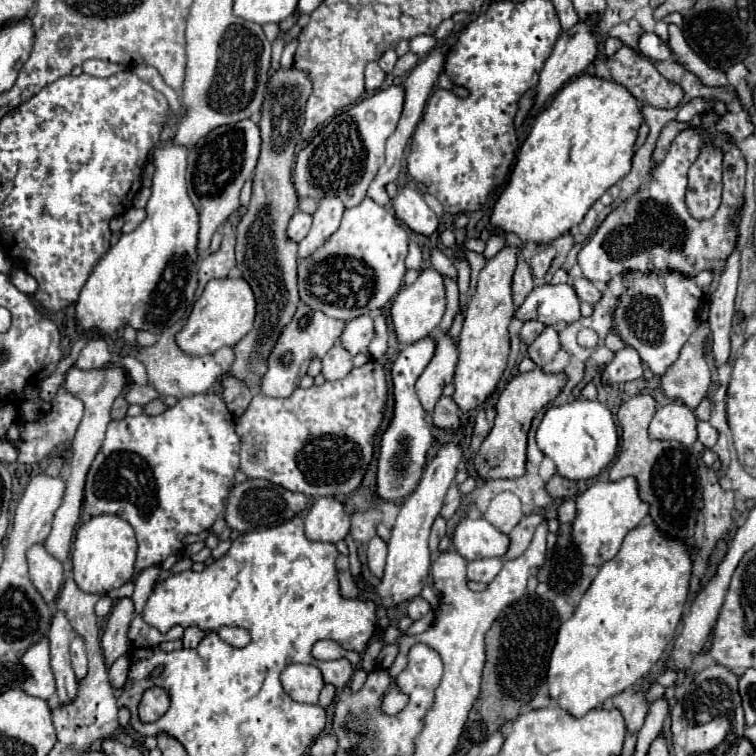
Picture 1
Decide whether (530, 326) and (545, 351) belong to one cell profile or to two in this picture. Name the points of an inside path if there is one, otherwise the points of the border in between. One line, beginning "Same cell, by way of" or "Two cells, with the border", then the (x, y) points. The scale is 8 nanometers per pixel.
Two cells, with the border (524, 345), (535, 341), (535, 339), (537, 339), (537, 337), (539, 337), (539, 335), (541, 335), (541, 333), (548, 326)

